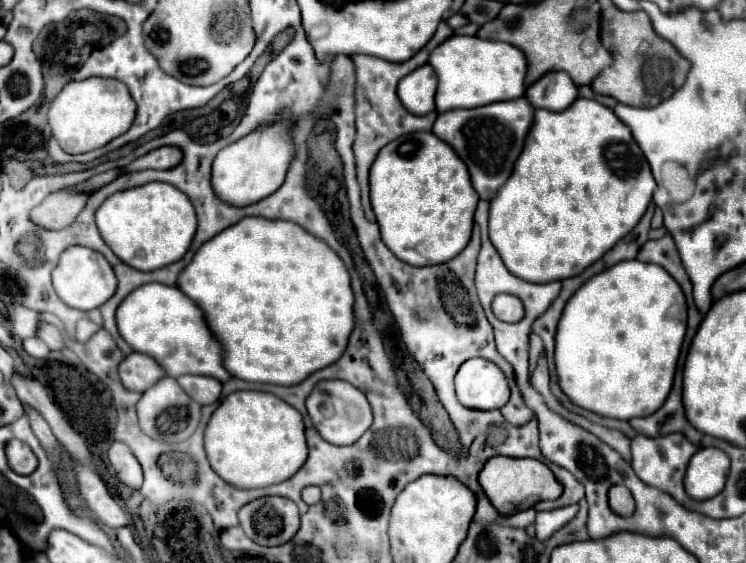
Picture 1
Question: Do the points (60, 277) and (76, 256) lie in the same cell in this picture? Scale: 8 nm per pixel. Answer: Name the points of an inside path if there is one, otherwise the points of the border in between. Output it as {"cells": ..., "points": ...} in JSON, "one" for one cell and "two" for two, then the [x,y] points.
{"cells":"one","points":[[71,266]]}

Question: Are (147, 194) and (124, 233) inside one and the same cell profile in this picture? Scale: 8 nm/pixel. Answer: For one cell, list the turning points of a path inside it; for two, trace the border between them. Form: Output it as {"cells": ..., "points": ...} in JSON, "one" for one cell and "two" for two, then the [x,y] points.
{"cells":"one","points":[[123,227]]}

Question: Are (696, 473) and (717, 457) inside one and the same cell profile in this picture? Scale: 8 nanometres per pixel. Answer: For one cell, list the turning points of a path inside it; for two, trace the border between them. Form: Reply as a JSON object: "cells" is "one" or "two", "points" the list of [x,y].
{"cells":"one","points":[[705,468]]}

